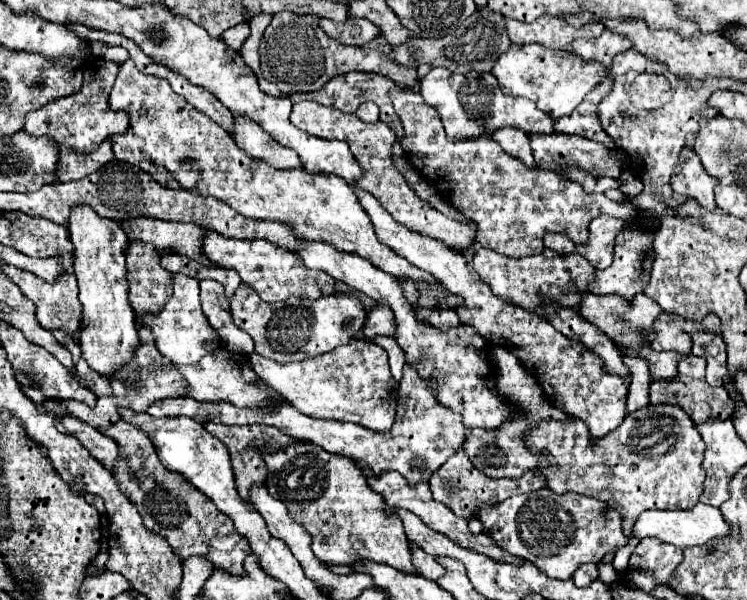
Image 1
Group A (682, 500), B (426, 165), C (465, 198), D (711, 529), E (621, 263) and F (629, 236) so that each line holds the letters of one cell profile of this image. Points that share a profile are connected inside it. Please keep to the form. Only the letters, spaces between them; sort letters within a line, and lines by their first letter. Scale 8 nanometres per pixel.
A
B C
D
E F

